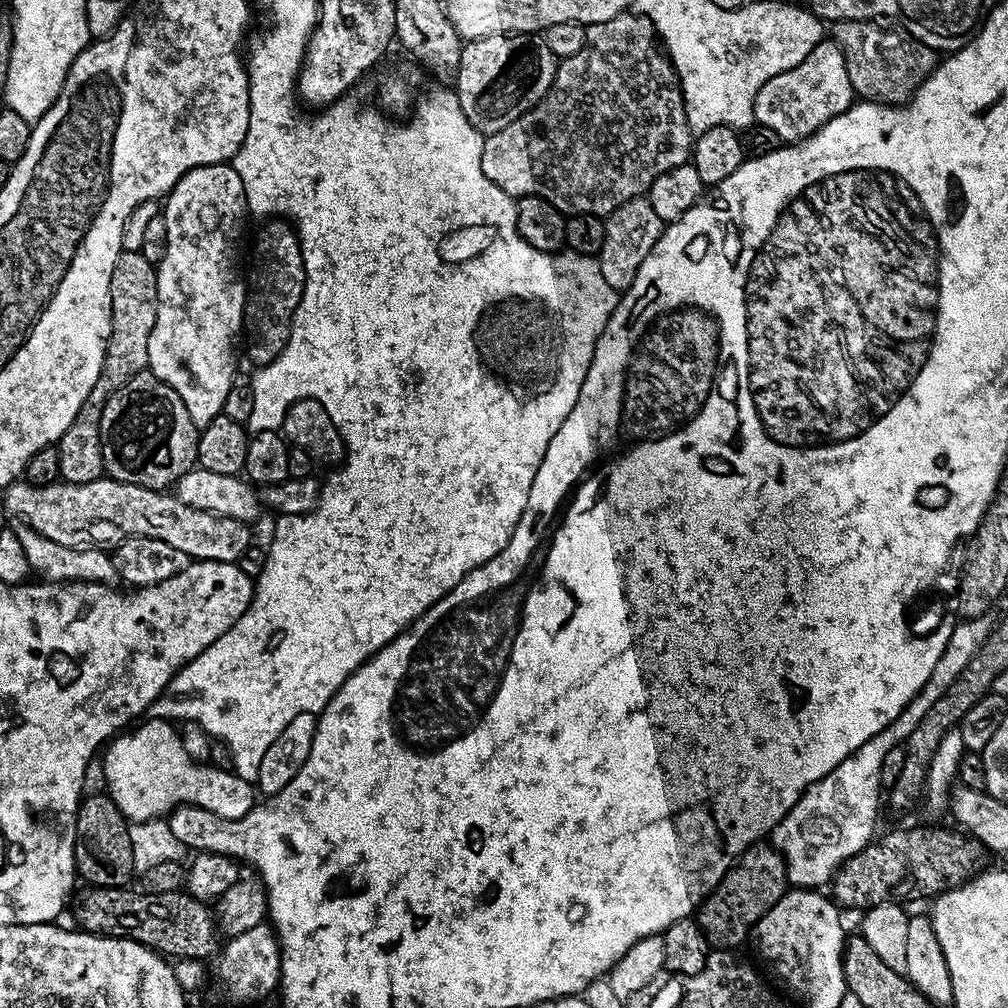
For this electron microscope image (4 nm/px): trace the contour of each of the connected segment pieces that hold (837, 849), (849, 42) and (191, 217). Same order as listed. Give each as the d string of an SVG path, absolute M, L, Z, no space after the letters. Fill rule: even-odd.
M975 616L969 620L961 619L960 624L953 623L946 650L942 650L942 658L938 658L938 666L934 666L926 686L918 690L899 718L863 743L830 774L811 784L782 822L775 825L770 840L773 847L784 854L789 885L811 889L825 887L846 860L872 842L877 831L878 806L882 804L881 768L887 751L908 740L911 731L930 711L930 706L934 706L934 702L938 702L938 698L950 690L954 678L958 678L962 670L970 666L970 660L974 654L978 654L981 640L988 639L988 622L987 619Z
M838 20L831 25L830 36L842 50L846 62L846 72L850 74L852 91L861 101L874 104L895 104L903 106L911 100L916 87L932 73L938 63L937 53L907 32L896 28L883 28L883 23L875 20Z
M231 163L207 164L201 168L190 170L179 180L172 191L168 193L162 204L162 215L166 222L166 254L161 258L156 269L156 281L158 282L158 310L154 330L150 330L150 350L148 351L148 368L166 386L173 388L182 398L186 406L186 414L196 424L197 429L205 428L210 422L214 422L216 416L221 415L226 402L226 394L230 391L232 379L238 375L236 368L236 348L232 345L232 331L243 329L244 326L244 298L246 295L246 280L236 269L236 251L240 248L240 235L244 232L244 216L246 217L246 205L244 202L244 187L242 178L233 170Z

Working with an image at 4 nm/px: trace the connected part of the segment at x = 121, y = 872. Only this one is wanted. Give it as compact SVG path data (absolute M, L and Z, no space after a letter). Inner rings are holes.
M111 795L84 796L76 811L76 871L85 881L101 888L133 883L135 864L130 846L129 821L120 813Z

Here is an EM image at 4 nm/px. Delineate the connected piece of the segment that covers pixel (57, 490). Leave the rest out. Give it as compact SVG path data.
M101 478L94 482L86 482L85 484L66 484L57 482L50 486L42 486L35 488L34 485L27 482L13 482L3 489L2 496L4 496L4 504L13 512L17 521L24 521L30 525L38 534L45 536L52 542L61 543L62 546L72 548L91 548L93 546L99 549L107 549L109 546L115 546L120 543L126 536L149 536L150 538L158 538L162 542L170 542L170 546L174 546L174 550L182 550L182 554L186 554L192 560L213 560L214 562L226 562L231 564L239 561L240 555L244 553L247 548L253 547L254 540L252 540L252 532L247 523L242 520L235 520L229 516L216 516L213 512L206 510L198 510L194 506L190 506L186 502L182 502L175 494L165 494L163 491L154 488L143 488L142 486L134 486L133 484L123 484L120 480L111 478Z

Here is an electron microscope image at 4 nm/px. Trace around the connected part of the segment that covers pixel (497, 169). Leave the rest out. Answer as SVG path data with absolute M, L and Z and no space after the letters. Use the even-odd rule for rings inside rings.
M625 10L620 15L610 18L606 22L589 24L587 29L586 42L582 46L582 50L578 50L578 54L570 54L563 57L557 63L554 82L550 86L548 93L526 114L514 118L514 122L510 122L510 126L506 126L497 132L489 132L484 136L482 174L486 174L486 178L490 178L490 182L494 182L494 186L498 186L510 197L541 196L546 198L546 202L553 204L559 212L563 212L568 216L598 216L607 218L612 215L612 212L618 206L622 206L639 196L644 196L646 193L646 198L654 207L654 212L666 224L672 223L681 217L686 210L701 201L705 189L705 184L701 181L697 168L689 162L694 147L694 133L686 118L686 106L684 105L683 95L608 96L604 100L604 88L673 88L673 90L676 90L680 87L680 80L676 77L676 67L672 65L672 61L662 51L657 37L653 33L651 22L644 16Z

